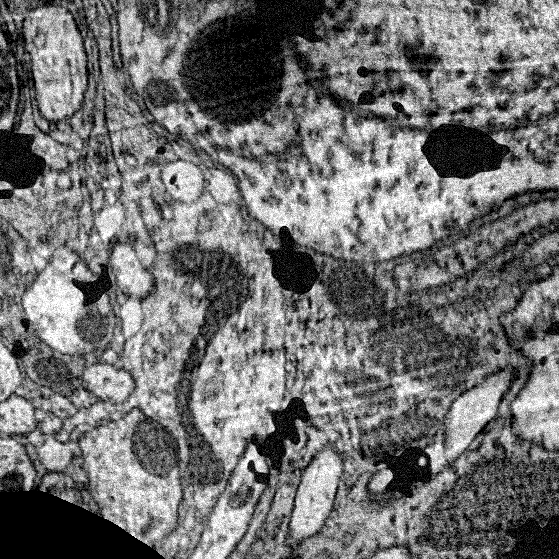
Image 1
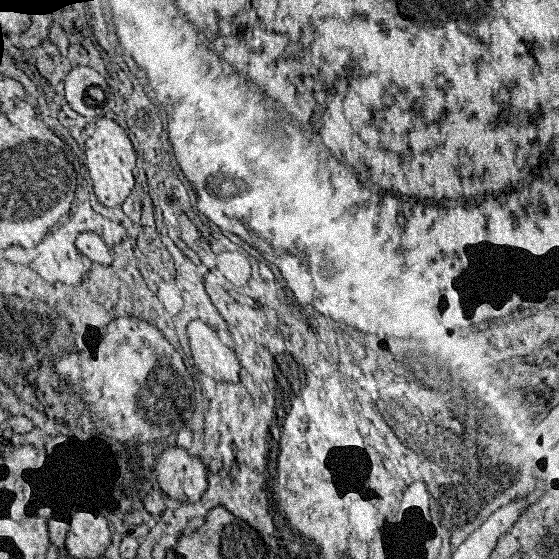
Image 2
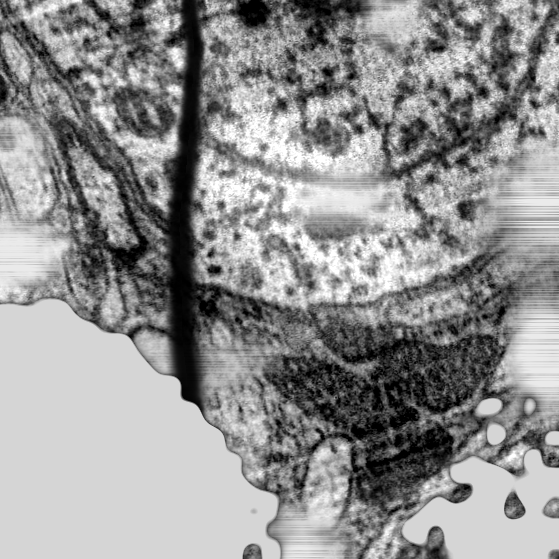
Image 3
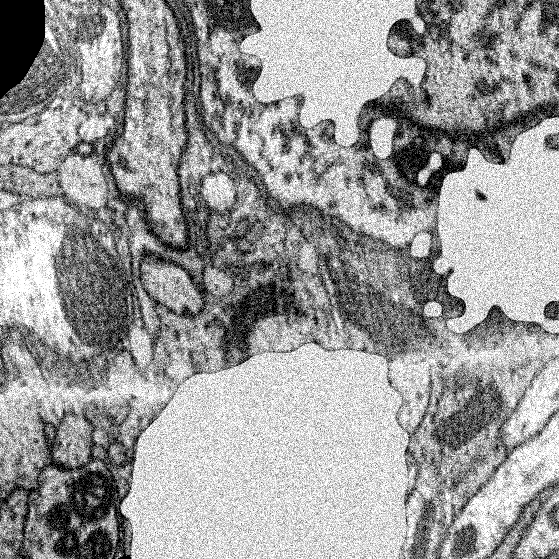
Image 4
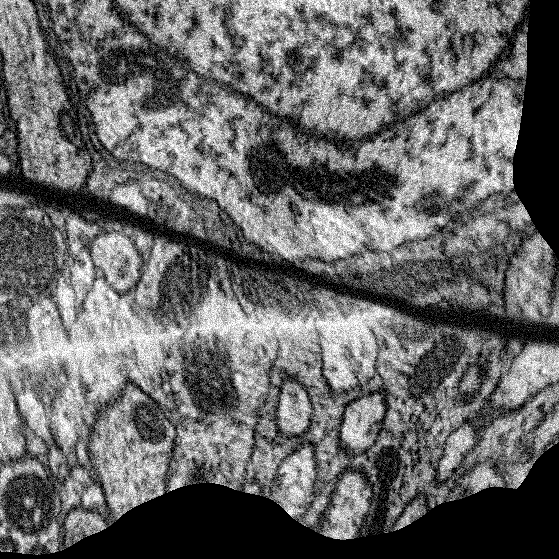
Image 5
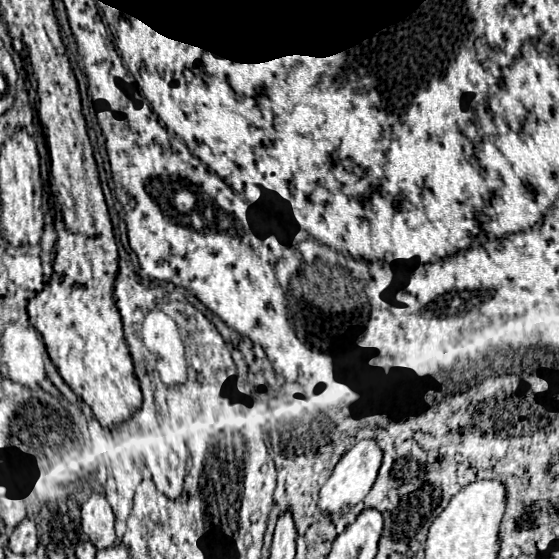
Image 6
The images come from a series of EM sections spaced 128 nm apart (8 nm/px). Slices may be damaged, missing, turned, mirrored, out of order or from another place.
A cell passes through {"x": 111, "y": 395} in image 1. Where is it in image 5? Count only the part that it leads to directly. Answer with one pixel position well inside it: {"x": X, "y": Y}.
{"x": 45, "y": 327}

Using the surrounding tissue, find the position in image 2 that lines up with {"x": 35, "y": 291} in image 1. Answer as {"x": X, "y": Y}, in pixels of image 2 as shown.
{"x": 103, "y": 370}

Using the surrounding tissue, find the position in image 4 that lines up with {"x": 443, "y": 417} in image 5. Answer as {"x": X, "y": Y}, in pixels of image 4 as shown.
{"x": 484, "y": 467}

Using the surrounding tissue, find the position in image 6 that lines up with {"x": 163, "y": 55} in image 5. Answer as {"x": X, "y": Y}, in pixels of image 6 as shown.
{"x": 204, "y": 169}

